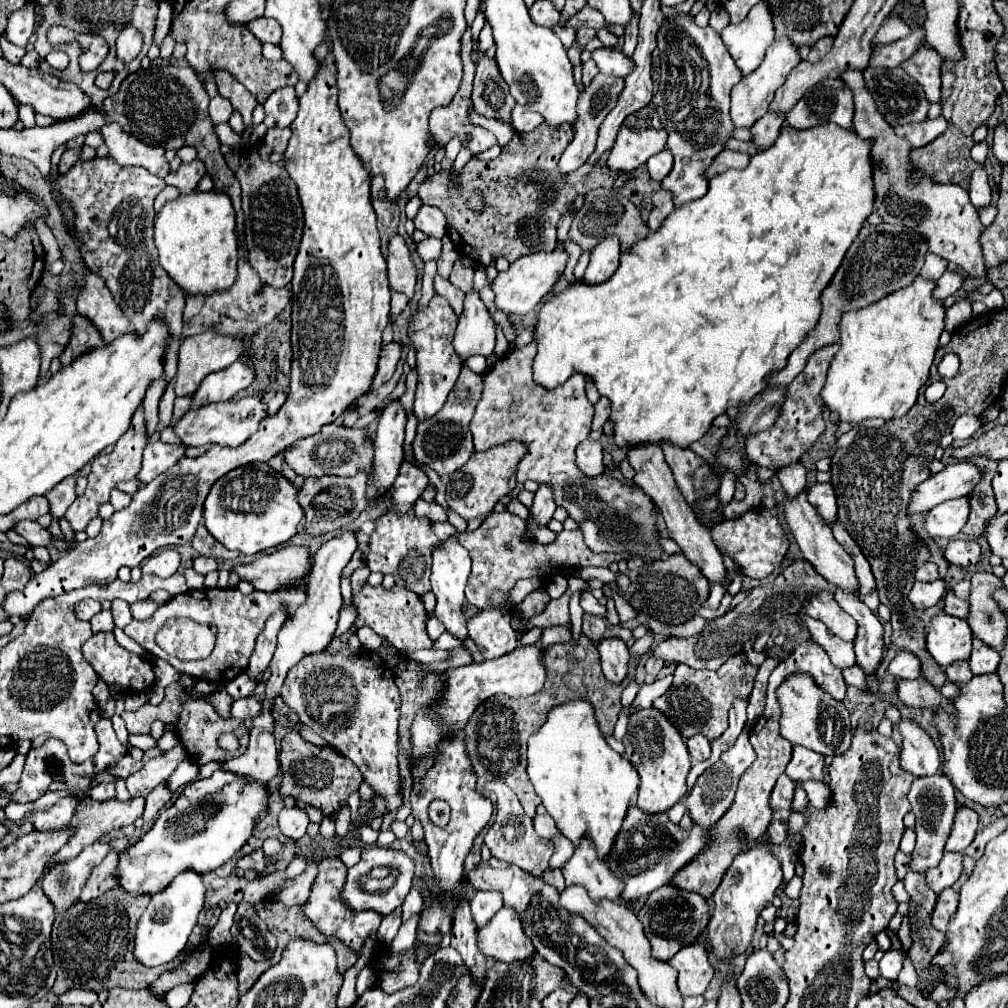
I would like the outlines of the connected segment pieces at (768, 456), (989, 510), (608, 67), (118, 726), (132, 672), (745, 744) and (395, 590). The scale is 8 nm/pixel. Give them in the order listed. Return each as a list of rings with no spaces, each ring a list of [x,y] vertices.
[[[828,344],[820,350],[816,350],[808,360],[804,370],[786,386],[786,396],[784,396],[784,404],[780,406],[780,414],[776,418],[776,422],[772,424],[772,428],[762,430],[758,434],[750,434],[746,438],[746,454],[748,460],[756,466],[762,468],[770,468],[774,472],[778,472],[780,468],[794,464],[800,460],[800,456],[810,450],[810,446],[818,440],[818,436],[824,432],[824,400],[820,398],[820,390],[826,382],[826,372],[830,368],[832,358],[838,352],[838,344]]]
[[[986,482],[986,496],[982,496],[980,500],[972,500],[970,516],[962,528],[962,534],[974,536],[974,538],[980,536],[984,532],[984,526],[988,524],[988,518],[992,518],[994,514],[996,514],[996,502],[990,490],[990,482]]]
[[[610,48],[594,50],[592,58],[596,60],[596,66],[604,74],[614,74],[614,76],[620,76],[620,78],[626,78],[634,68],[632,58],[628,58],[626,54],[622,54],[620,50],[614,50],[614,48],[612,50]]]
[[[114,714],[112,716],[112,725],[116,732],[118,739],[125,745],[128,745],[128,731],[125,727],[124,720],[118,716],[118,714]]]
[[[112,632],[94,634],[82,648],[84,658],[92,664],[100,680],[106,684],[120,684],[126,690],[142,692],[154,684],[154,672],[150,662],[142,656],[132,656],[122,648]]]
[[[742,732],[740,738],[736,740],[736,744],[730,750],[726,750],[720,756],[720,760],[702,774],[702,778],[698,778],[692,792],[688,794],[686,808],[688,808],[688,814],[694,824],[698,824],[700,828],[710,828],[724,816],[724,812],[730,808],[730,804],[734,800],[734,792],[736,792],[740,776],[750,768],[754,758],[756,758],[756,752],[748,740],[748,732]]]
[[[366,582],[360,592],[352,594],[352,606],[356,608],[356,614],[358,614],[358,618],[354,622],[356,628],[362,628],[362,626],[372,628],[378,636],[386,638],[402,654],[408,650],[418,650],[418,648],[432,648],[432,644],[434,644],[426,632],[424,604],[412,590],[408,590],[404,586],[394,584],[392,588],[386,590],[384,586],[370,586]]]

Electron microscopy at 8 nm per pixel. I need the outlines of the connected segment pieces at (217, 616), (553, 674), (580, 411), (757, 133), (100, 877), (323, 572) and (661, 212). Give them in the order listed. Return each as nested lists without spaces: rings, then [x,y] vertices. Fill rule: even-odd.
[[[202,588],[202,590],[188,590],[186,594],[178,594],[174,596],[170,602],[166,602],[164,606],[160,606],[148,620],[132,620],[124,632],[134,638],[144,650],[148,650],[150,654],[154,654],[156,658],[162,658],[166,662],[170,662],[178,672],[188,674],[192,678],[202,678],[202,680],[210,680],[214,684],[226,684],[230,680],[234,680],[240,672],[246,670],[250,654],[254,650],[254,642],[256,636],[262,632],[262,626],[266,622],[266,618],[278,610],[278,598],[270,598],[270,594],[262,594],[258,590],[254,590],[252,594],[242,594],[240,590],[220,590],[220,588]],[[170,616],[190,616],[196,622],[206,622],[206,624],[216,624],[218,626],[218,638],[216,638],[216,646],[212,650],[212,654],[204,660],[178,660],[172,658],[170,654],[166,654],[164,650],[156,648],[154,642],[154,634],[158,632],[158,626],[162,626],[162,622],[166,622],[166,618]]]
[[[582,634],[578,644],[554,644],[544,650],[544,666],[546,666],[546,682],[538,694],[526,698],[510,698],[510,696],[494,696],[488,698],[478,710],[472,714],[470,722],[464,728],[468,754],[472,758],[474,772],[478,776],[478,790],[484,790],[484,784],[490,780],[502,780],[508,784],[522,802],[524,812],[534,818],[536,806],[540,804],[538,794],[534,792],[528,774],[526,774],[526,740],[546,722],[548,712],[554,706],[562,706],[570,700],[588,700],[594,706],[594,718],[602,736],[610,736],[614,732],[614,724],[622,710],[620,694],[628,684],[628,676],[622,686],[614,686],[602,678],[600,658],[596,646]],[[518,750],[518,758],[508,758],[510,752]]]
[[[536,344],[500,358],[484,376],[482,400],[476,406],[470,430],[476,450],[488,450],[508,440],[522,440],[528,446],[522,464],[518,464],[518,482],[534,480],[548,484],[554,492],[556,506],[562,506],[574,518],[584,534],[584,542],[592,552],[618,552],[642,558],[646,564],[662,558],[664,550],[656,540],[660,532],[656,526],[658,512],[654,502],[642,492],[640,486],[620,482],[608,474],[586,478],[574,466],[574,450],[590,434],[594,406],[588,402],[584,384],[586,380],[574,374],[566,384],[554,390],[542,390],[532,382],[532,360]]]
[[[766,112],[766,116],[762,116],[752,128],[752,142],[756,142],[760,146],[760,150],[768,148],[780,134],[782,126],[784,126],[786,114],[782,112]]]
[[[110,850],[110,854],[92,870],[86,886],[82,888],[78,902],[92,902],[94,898],[102,896],[104,892],[108,892],[110,888],[116,888],[118,882],[114,878],[114,870],[116,870],[116,862],[118,862],[118,854],[116,850]]]
[[[344,530],[338,532],[334,538],[330,538],[328,542],[322,544],[322,548],[314,554],[314,570],[310,572],[308,584],[306,584],[306,602],[294,612],[294,616],[290,616],[280,634],[278,634],[278,648],[274,652],[274,658],[270,662],[272,668],[272,676],[266,680],[266,706],[270,706],[270,698],[280,692],[286,672],[296,666],[304,656],[308,654],[316,654],[322,652],[330,640],[332,634],[336,630],[336,622],[338,622],[338,614],[342,610],[342,594],[340,594],[340,576],[342,570],[346,568],[346,564],[350,562],[352,554],[358,548],[358,540],[356,540],[356,532],[354,530]]]
[[[658,190],[652,198],[652,212],[648,218],[648,228],[650,230],[658,230],[660,224],[664,222],[664,218],[674,210],[674,202],[672,202],[672,194],[668,190]]]

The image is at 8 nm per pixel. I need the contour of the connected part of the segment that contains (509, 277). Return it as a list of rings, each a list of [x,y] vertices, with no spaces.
[[[552,250],[552,252],[534,252],[520,256],[508,272],[500,272],[498,278],[492,284],[492,290],[496,294],[496,306],[504,312],[514,312],[514,314],[526,314],[536,308],[536,304],[554,288],[558,278],[562,276],[564,268],[568,262],[568,252],[562,250]]]

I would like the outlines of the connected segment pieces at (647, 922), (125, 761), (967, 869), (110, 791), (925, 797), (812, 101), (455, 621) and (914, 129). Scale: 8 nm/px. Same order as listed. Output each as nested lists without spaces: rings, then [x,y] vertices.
[[[662,886],[646,898],[646,902],[642,904],[642,910],[638,910],[636,916],[642,922],[644,934],[652,944],[652,956],[656,960],[666,962],[678,950],[682,950],[688,944],[694,944],[702,936],[708,924],[708,902],[702,900],[700,894],[676,890],[674,886]]]
[[[127,754],[113,768],[106,768],[106,772],[126,779],[130,774],[134,774],[136,770],[140,770],[140,768],[142,768],[142,762],[135,760],[130,754]]]
[[[964,856],[964,870],[962,870],[960,878],[956,880],[956,884],[952,886],[956,892],[958,892],[958,890],[960,890],[960,886],[966,882],[966,878],[968,878],[968,874],[974,870],[974,866],[976,866],[976,860],[974,860],[974,858],[970,858],[970,856]]]
[[[102,782],[98,786],[94,786],[88,796],[92,800],[98,800],[98,802],[104,802],[104,800],[110,800],[110,798],[116,798],[116,788],[114,788],[114,782]]]
[[[938,772],[932,778],[914,778],[912,788],[908,792],[908,800],[910,800],[912,812],[916,816],[916,828],[914,828],[916,830],[916,846],[912,850],[912,860],[910,860],[908,868],[912,872],[926,872],[928,868],[932,868],[940,862],[944,844],[950,836],[954,816],[958,812],[956,790],[950,784],[950,780]]]
[[[842,80],[820,82],[808,90],[806,98],[800,98],[798,104],[790,110],[790,128],[814,128],[820,124],[834,122],[840,128],[850,130],[854,116],[854,102],[850,90]]]
[[[456,536],[448,538],[446,542],[442,542],[442,546],[438,550],[434,550],[432,554],[432,592],[436,596],[436,608],[434,608],[434,616],[444,624],[446,632],[450,632],[454,638],[462,640],[468,636],[466,634],[466,618],[462,614],[462,604],[464,604],[464,586],[470,574],[470,556],[466,554],[466,548],[458,544]]]
[[[944,118],[924,120],[924,122],[918,122],[918,124],[896,126],[894,130],[896,130],[898,136],[904,136],[912,144],[912,148],[922,148],[922,146],[930,144],[932,140],[936,140],[940,134],[944,134],[946,120]]]

